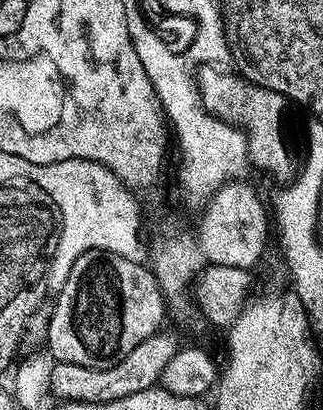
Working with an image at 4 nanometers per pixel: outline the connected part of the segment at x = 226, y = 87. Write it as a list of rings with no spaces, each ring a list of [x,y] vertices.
[[[204,65],[197,70],[198,96],[207,113],[214,114],[227,125],[241,127],[246,135],[246,151],[251,166],[263,169],[266,173],[286,173],[290,169],[290,153],[282,138],[282,105],[284,98],[278,93],[268,91],[233,72],[221,73],[221,68]]]

